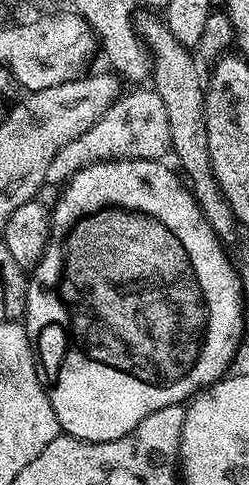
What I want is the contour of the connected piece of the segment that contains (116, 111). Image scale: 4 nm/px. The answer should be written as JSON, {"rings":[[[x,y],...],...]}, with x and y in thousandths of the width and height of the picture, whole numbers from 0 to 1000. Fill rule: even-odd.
{"rings":[[[534,181],[522,190],[490,192],[466,210],[442,214],[430,231],[349,272],[325,280],[301,280],[237,313],[221,313],[201,342],[189,346],[185,377],[205,386],[257,386],[333,346],[349,346],[386,334],[466,334],[474,326],[538,326],[542,330],[659,328],[679,297],[679,249],[671,247],[671,223],[639,200],[627,184]]]}

